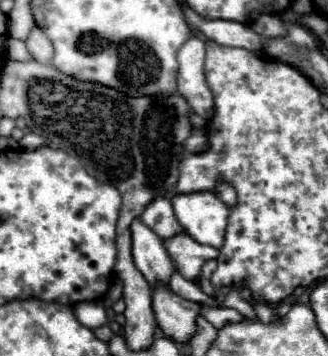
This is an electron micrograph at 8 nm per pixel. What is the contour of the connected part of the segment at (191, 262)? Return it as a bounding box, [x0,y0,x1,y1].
[163,233,219,283]

